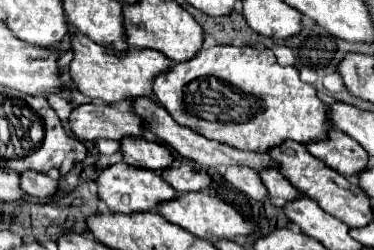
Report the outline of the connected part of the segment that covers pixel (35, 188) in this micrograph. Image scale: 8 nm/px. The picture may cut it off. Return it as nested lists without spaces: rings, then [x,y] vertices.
[[[26,171],[26,173],[22,173],[22,187],[28,195],[44,199],[44,197],[56,195],[60,185],[56,179],[50,179],[48,175],[36,175],[36,173]]]

